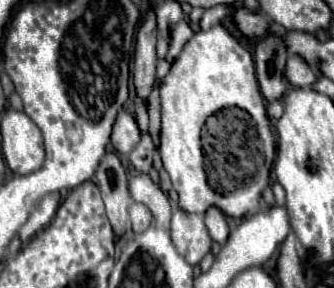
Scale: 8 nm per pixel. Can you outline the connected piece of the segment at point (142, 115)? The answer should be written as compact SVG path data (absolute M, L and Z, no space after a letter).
M140 97L134 99L134 105L136 108L135 116L138 125L140 125L140 131L146 133L148 131L148 113L146 113L146 107L144 107L144 101Z

